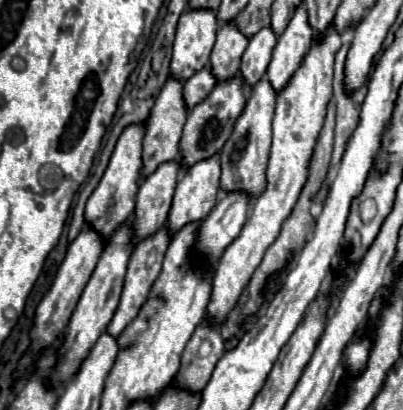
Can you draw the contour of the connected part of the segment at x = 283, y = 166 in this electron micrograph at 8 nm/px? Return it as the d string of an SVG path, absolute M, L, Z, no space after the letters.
M332 22L320 38L316 38L306 52L300 68L292 74L288 84L276 94L276 114L274 114L274 136L272 150L266 168L266 190L254 200L252 212L248 216L248 224L244 224L244 232L224 250L220 256L220 268L216 270L216 284L212 284L212 300L208 304L208 320L222 324L224 316L232 310L238 296L246 288L252 272L260 264L266 248L280 234L280 224L292 212L292 204L296 204L300 196L300 188L308 176L308 160L312 156L312 148L316 144L318 132L322 128L326 116L326 104L332 98L332 68L334 56L340 50L340 34L336 24Z

